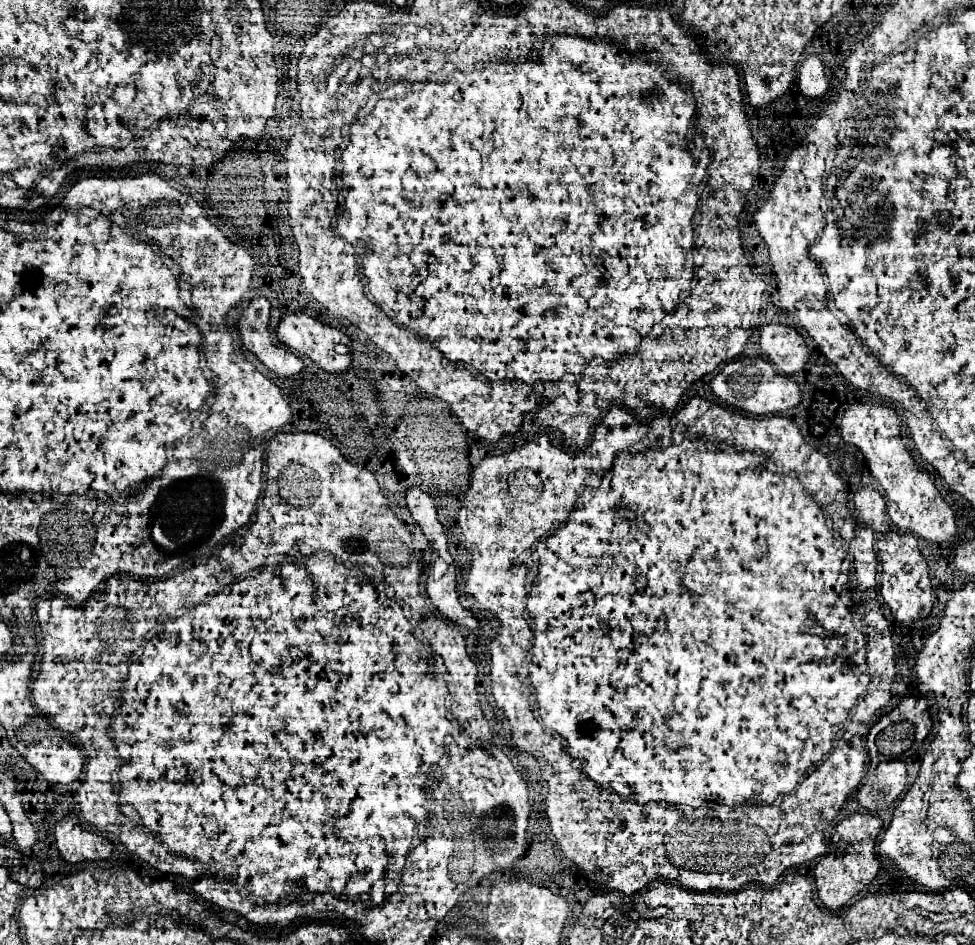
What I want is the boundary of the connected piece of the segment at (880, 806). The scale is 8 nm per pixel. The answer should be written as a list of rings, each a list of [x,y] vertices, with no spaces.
[[[902,759],[882,761],[876,769],[870,769],[856,793],[862,809],[870,815],[888,811],[906,787],[906,767]]]

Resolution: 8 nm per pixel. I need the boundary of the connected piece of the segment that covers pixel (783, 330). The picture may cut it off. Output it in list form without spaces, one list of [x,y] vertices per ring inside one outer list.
[[[770,323],[760,331],[762,353],[776,365],[780,373],[798,373],[808,361],[808,349],[796,329],[780,323]]]

